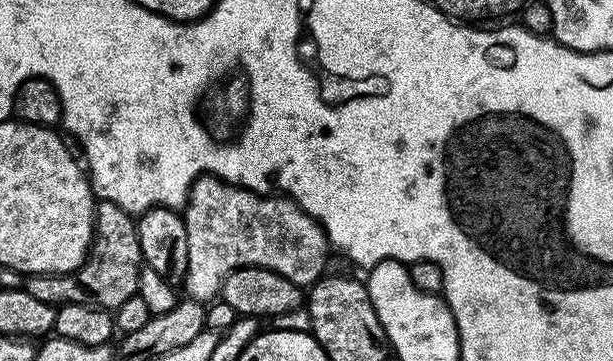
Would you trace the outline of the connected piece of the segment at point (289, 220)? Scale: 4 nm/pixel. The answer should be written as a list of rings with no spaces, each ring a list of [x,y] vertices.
[[[204,176],[192,184],[190,192],[187,193],[187,204],[182,207],[181,213],[183,215],[183,223],[185,224],[185,232],[189,235],[189,268],[187,269],[187,277],[185,279],[185,287],[187,286],[186,297],[188,299],[204,304],[210,303],[222,291],[223,281],[227,279],[229,272],[233,272],[237,268],[245,268],[246,266],[260,266],[266,270],[272,270],[281,276],[285,276],[285,280],[293,280],[293,284],[304,288],[314,286],[320,278],[324,277],[326,270],[323,269],[327,266],[327,250],[329,251],[327,233],[319,227],[319,221],[305,213],[292,198],[255,194],[253,191],[244,188],[244,186],[231,186],[228,182],[222,182],[220,178]]]

